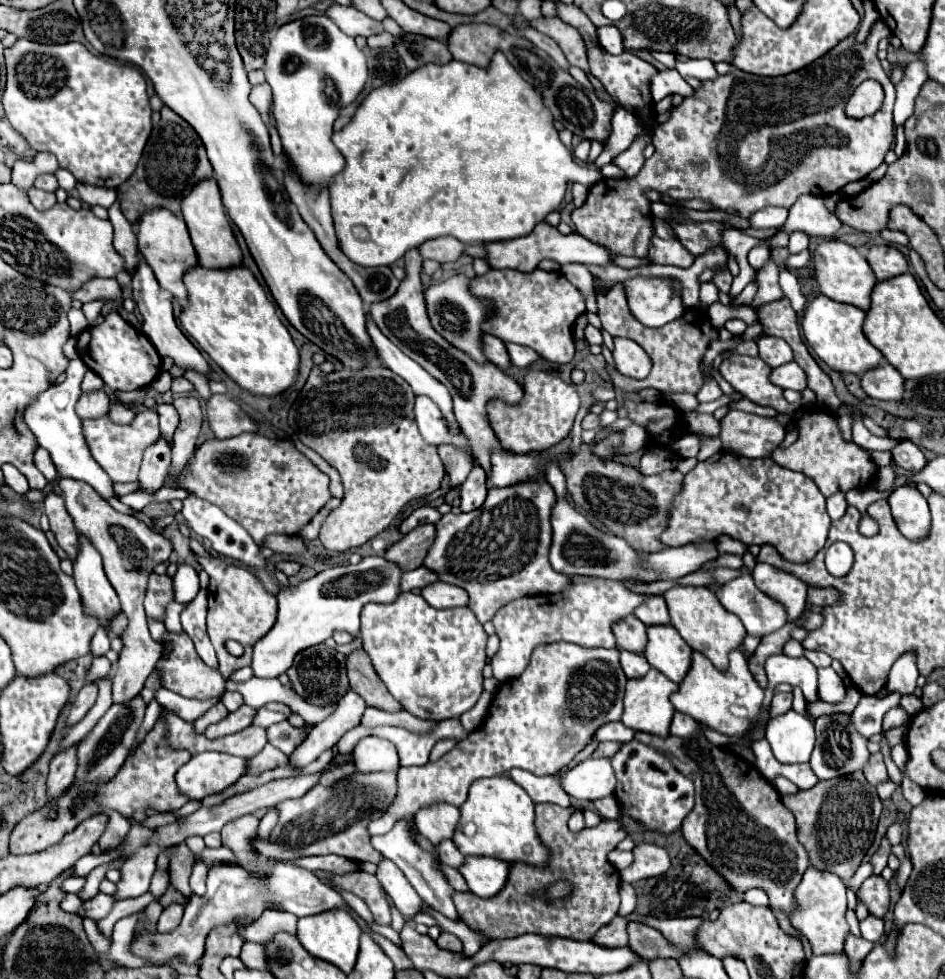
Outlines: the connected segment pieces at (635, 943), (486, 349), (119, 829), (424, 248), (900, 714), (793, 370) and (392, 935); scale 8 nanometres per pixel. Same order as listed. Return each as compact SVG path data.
M629 921L627 933L629 933L629 949L645 961L657 957L673 957L673 959L681 957L681 949L669 945L669 941L661 935L661 931L653 927Z
M483 335L481 339L481 351L485 353L485 357L495 363L497 367L501 369L509 369L511 367L511 361L509 361L509 355L507 355L507 349L505 349L505 343L493 335Z
M107 811L107 829L101 835L101 849L109 849L113 845L119 845L119 841L129 833L131 823L121 817L117 811Z
M437 237L431 241L425 241L419 247L419 253L423 259L435 259L439 263L449 263L449 261L457 261L463 255L463 243L457 241L455 237Z
M893 707L891 711L885 713L883 717L883 731L889 731L889 729L895 729L895 727L901 727L907 719L907 713L899 707Z
M785 363L781 367L775 367L769 375L771 383L781 387L781 389L793 389L793 391L803 391L807 387L807 381L805 381L805 371L795 363Z
M367 923L367 925L369 925L373 932L381 934L391 940L398 947L401 947L399 933L396 932L391 926L382 926L377 923Z

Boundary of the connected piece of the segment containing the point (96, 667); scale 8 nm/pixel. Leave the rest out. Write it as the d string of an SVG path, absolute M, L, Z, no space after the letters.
M95 657L91 661L91 667L87 671L87 681L99 681L103 677L109 677L109 671L111 671L111 661L109 659L103 659L103 657Z

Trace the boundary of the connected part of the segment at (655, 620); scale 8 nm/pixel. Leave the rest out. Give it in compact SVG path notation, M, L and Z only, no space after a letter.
M647 597L637 609L635 617L641 619L645 625L669 625L669 613L663 597Z

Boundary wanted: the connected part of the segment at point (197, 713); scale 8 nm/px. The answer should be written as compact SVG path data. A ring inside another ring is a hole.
M165 687L155 691L155 699L169 711L177 713L183 721L195 721L197 717L201 717L209 707L213 707L215 703L221 701L221 697L217 699L207 699L207 701L197 701L197 699L185 699L181 695L175 695L173 691L167 691Z

